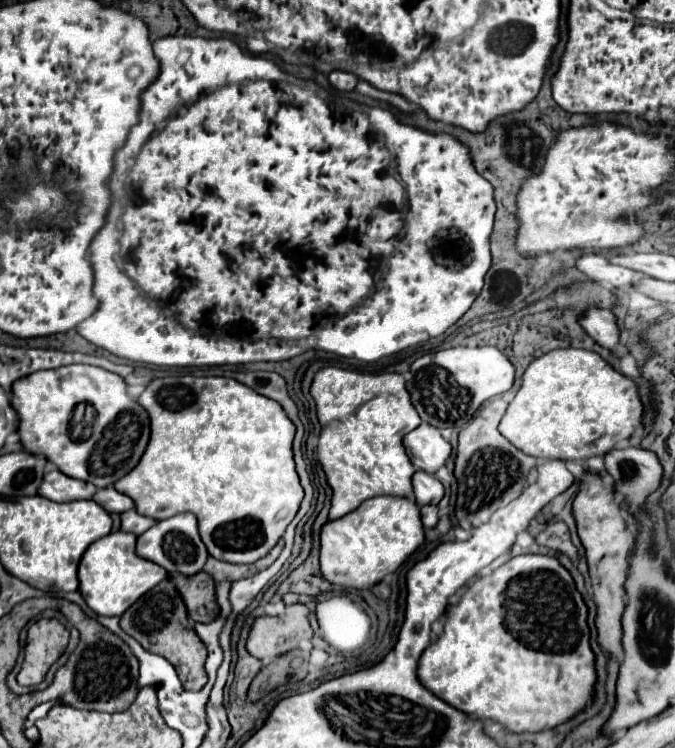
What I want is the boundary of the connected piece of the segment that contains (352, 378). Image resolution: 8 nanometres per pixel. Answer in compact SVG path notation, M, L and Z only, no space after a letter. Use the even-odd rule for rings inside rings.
M322 368L316 372L312 388L312 398L316 400L318 420L322 424L320 442L318 442L318 460L328 476L328 484L334 490L332 508L328 520L338 520L354 512L362 502L376 496L410 496L412 494L412 476L414 466L404 450L404 436L422 424L420 416L414 412L410 394L402 382L400 374L358 374L344 368Z

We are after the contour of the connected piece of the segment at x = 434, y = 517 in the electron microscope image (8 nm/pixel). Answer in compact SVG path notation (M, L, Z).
M428 504L422 508L422 524L424 528L434 528L438 524L438 508Z

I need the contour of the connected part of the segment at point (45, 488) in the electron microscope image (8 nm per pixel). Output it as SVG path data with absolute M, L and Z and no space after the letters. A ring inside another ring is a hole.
M50 470L44 476L44 482L38 492L40 492L40 496L54 500L54 502L72 502L72 500L92 498L96 492L96 486L90 482L70 478L66 474L62 474L60 470Z

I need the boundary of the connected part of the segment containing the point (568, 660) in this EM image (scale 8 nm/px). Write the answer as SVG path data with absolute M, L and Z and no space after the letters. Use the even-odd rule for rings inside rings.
M528 554L528 556L516 556L512 558L508 564L500 566L492 576L484 576L478 578L468 592L462 596L460 604L452 606L448 612L448 620L444 624L444 634L442 638L438 638L436 642L432 642L428 646L428 650L424 650L422 658L420 658L420 666L418 666L418 678L420 682L434 692L438 698L446 700L448 704L456 706L458 710L476 716L480 720L496 720L500 724L504 724L508 730L512 732L542 732L542 730L552 730L568 720L572 720L574 716L578 716L582 710L586 710L592 702L594 702L594 692L596 692L596 656L590 648L590 628L588 628L588 608L582 600L582 594L576 588L574 578L570 576L570 572L558 562L558 558L552 556L538 556L538 554ZM534 634L540 634L540 642L528 642L528 638L534 638Z

